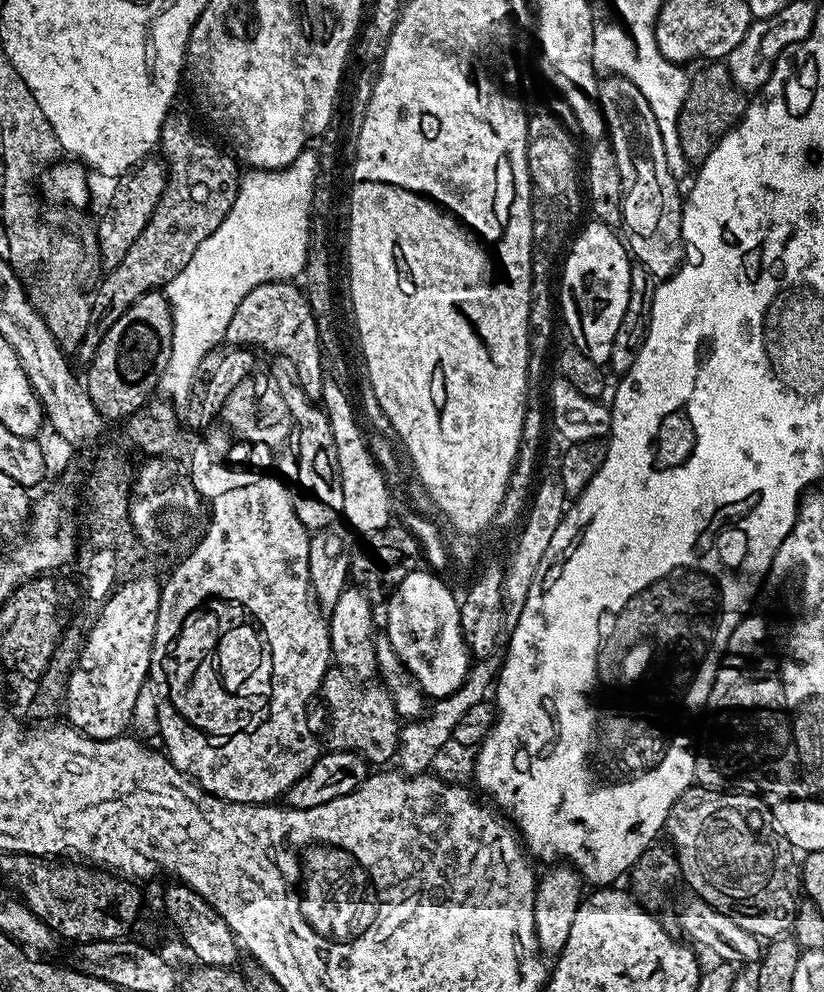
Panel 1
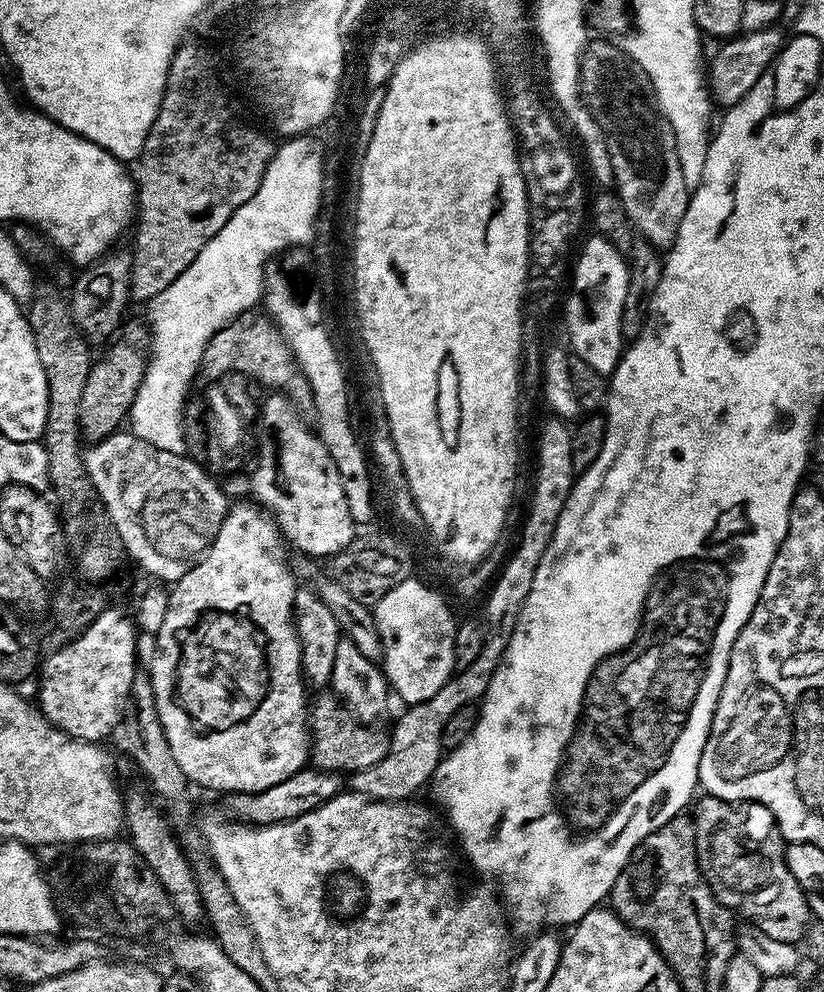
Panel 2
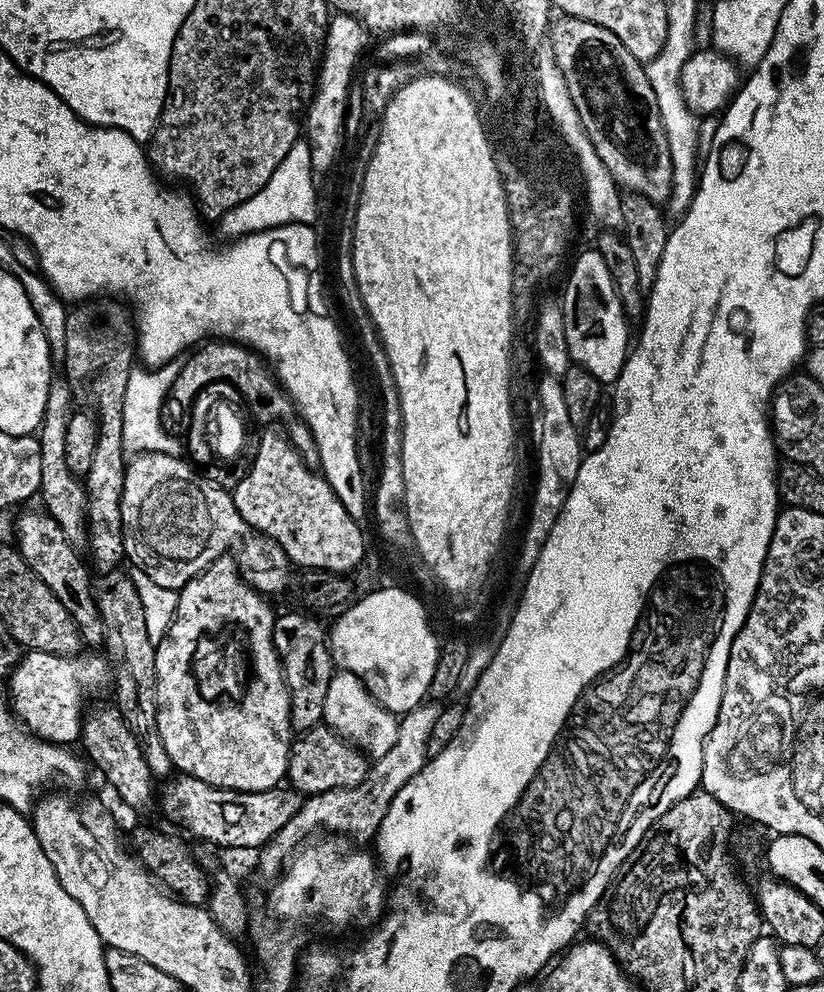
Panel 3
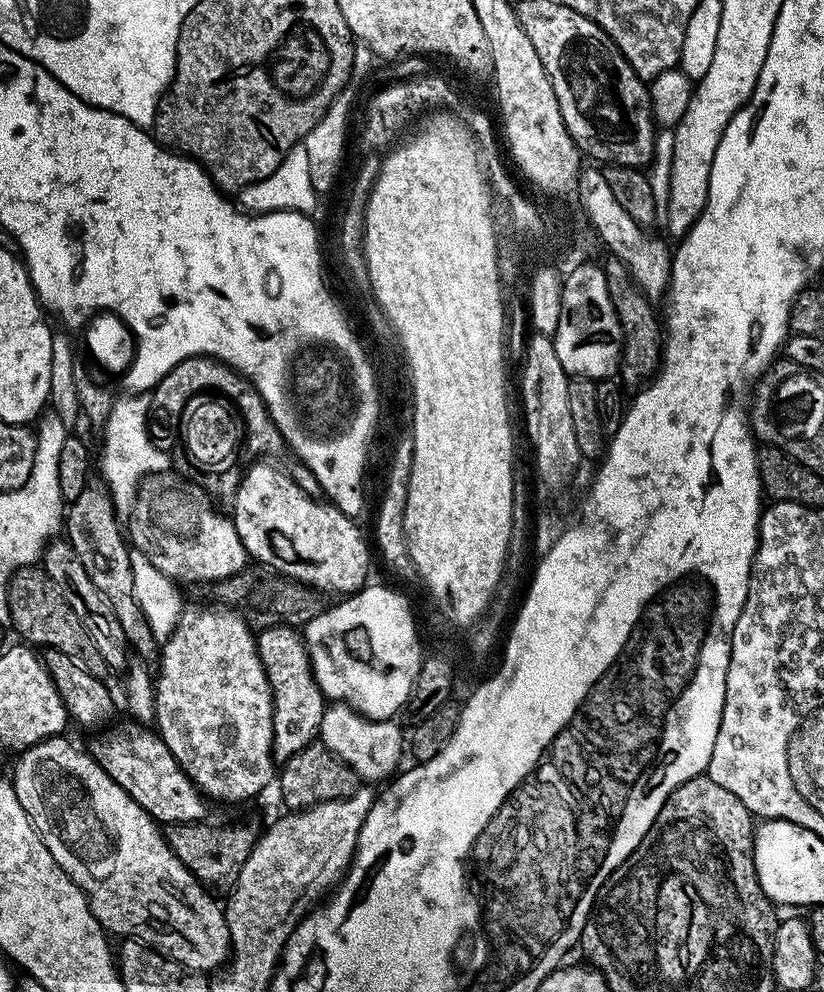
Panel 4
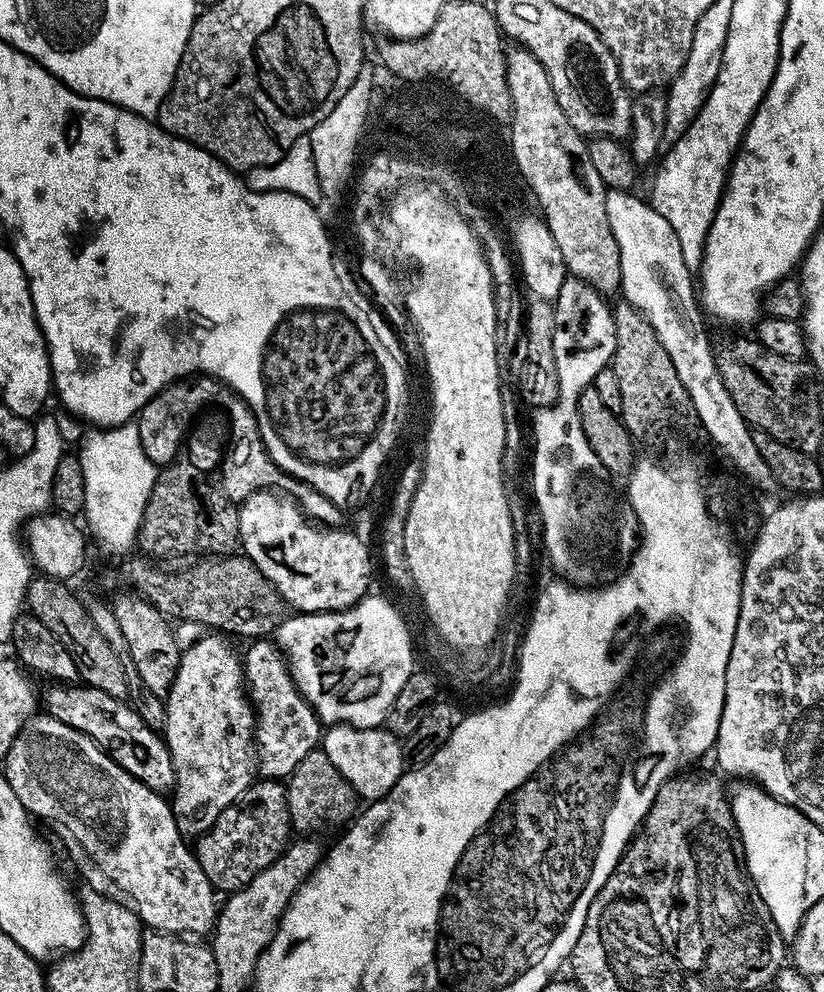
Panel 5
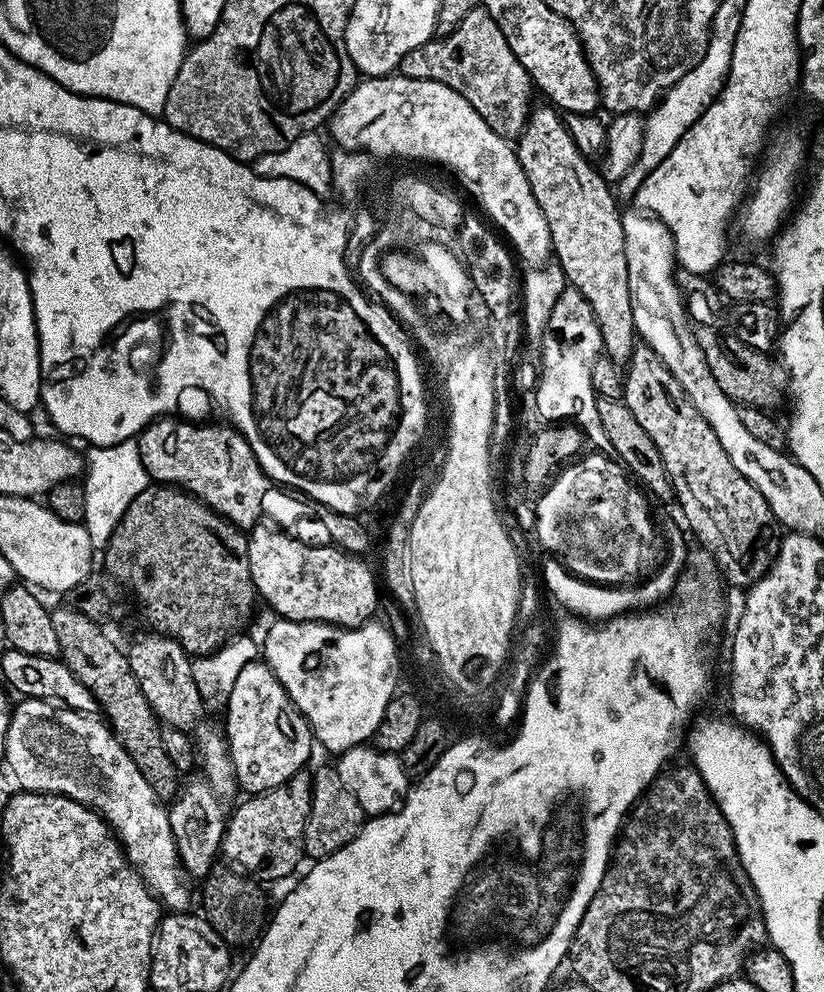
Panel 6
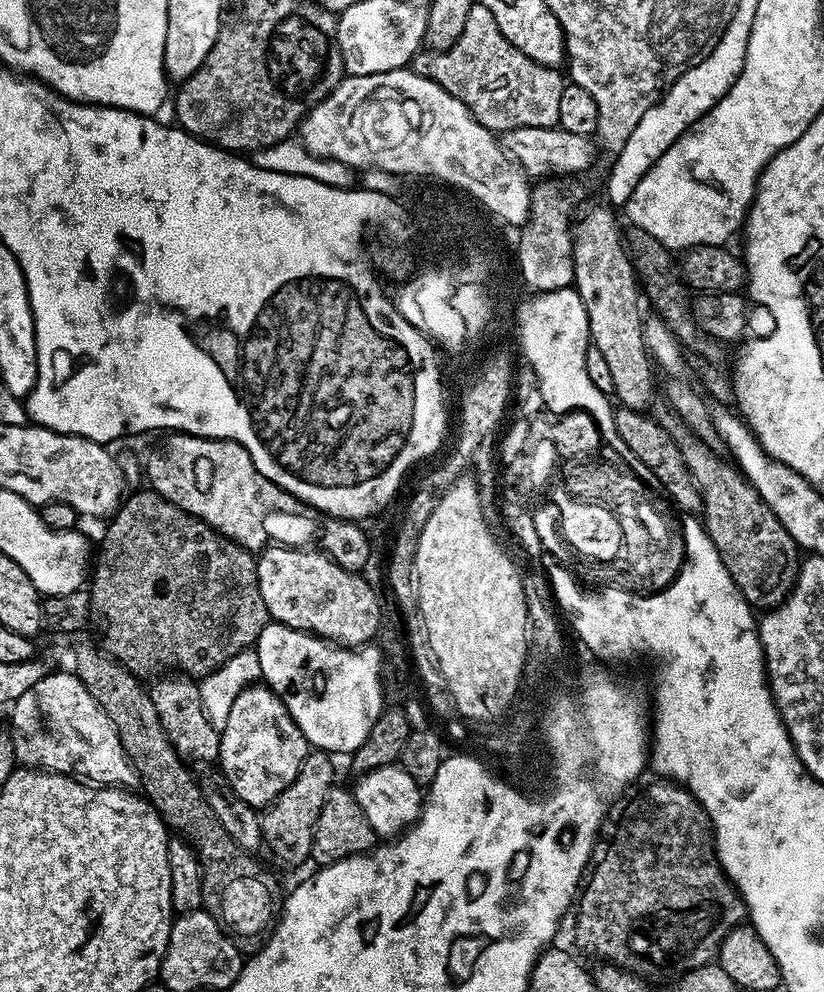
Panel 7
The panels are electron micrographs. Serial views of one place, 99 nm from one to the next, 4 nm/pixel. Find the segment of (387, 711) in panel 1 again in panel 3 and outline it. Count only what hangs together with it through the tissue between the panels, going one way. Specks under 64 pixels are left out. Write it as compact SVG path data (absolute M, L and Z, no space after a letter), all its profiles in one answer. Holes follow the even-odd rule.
M321 722L315 724L310 730L299 733L292 741L292 753L288 756L288 770L286 780L291 787L295 788L301 796L320 796L326 790L342 790L358 786L366 778L370 767L369 757L365 756L355 744L344 739L327 724Z

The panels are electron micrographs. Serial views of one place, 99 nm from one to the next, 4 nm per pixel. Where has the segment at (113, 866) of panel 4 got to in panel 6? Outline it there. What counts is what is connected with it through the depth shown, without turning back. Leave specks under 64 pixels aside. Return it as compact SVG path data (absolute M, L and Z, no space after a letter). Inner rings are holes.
M50 700L19 701L21 704L11 709L6 730L6 742L2 752L8 759L8 768L19 787L25 792L53 792L56 796L69 796L72 800L94 808L103 816L112 829L119 845L124 849L129 864L140 873L152 895L165 909L173 912L186 912L193 907L192 892L184 885L186 873L180 867L178 850L174 846L174 834L170 834L168 808L160 797L154 794L150 782L138 770L123 744L116 739L115 732L103 719L95 720L95 715L76 712Z

